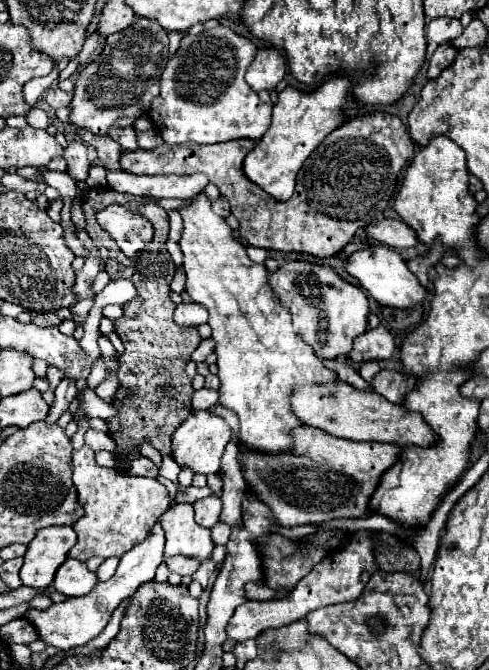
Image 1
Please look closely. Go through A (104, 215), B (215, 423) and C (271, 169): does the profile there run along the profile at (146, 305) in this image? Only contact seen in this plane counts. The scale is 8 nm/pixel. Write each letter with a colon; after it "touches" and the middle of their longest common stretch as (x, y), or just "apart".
A: touches (132, 212)
B: touches (177, 428)
C: apart

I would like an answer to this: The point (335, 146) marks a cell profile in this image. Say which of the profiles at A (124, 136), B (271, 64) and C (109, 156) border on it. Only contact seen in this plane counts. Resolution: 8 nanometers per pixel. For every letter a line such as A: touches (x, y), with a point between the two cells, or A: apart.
A: touches (131, 150)
B: apart
C: touches (120, 159)

